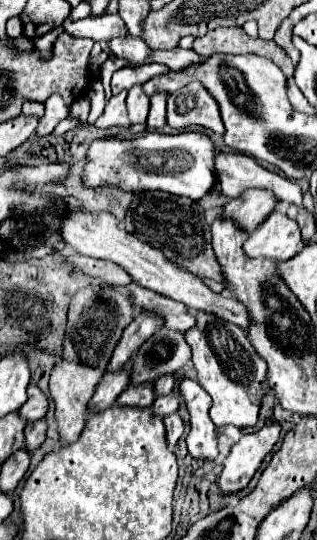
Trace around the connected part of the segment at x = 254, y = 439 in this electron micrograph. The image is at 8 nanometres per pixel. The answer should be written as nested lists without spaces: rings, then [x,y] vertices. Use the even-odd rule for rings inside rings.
[[[267,422],[259,432],[245,434],[231,448],[223,462],[223,472],[217,478],[217,488],[221,496],[237,494],[247,488],[255,472],[259,470],[263,458],[273,450],[279,440],[279,424]]]

